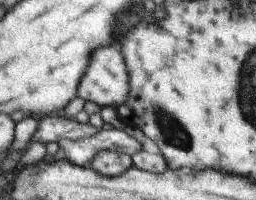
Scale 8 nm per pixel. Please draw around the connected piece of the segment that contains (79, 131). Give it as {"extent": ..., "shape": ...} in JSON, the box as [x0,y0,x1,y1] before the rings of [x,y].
{"extent":[32,115,100,144],"shape":[[[46,115],[41,118],[38,130],[32,136],[32,140],[38,140],[42,144],[58,143],[61,139],[68,139],[72,142],[84,140],[84,138],[92,138],[100,132],[99,128],[90,125],[90,123],[82,124],[71,117]]]}

